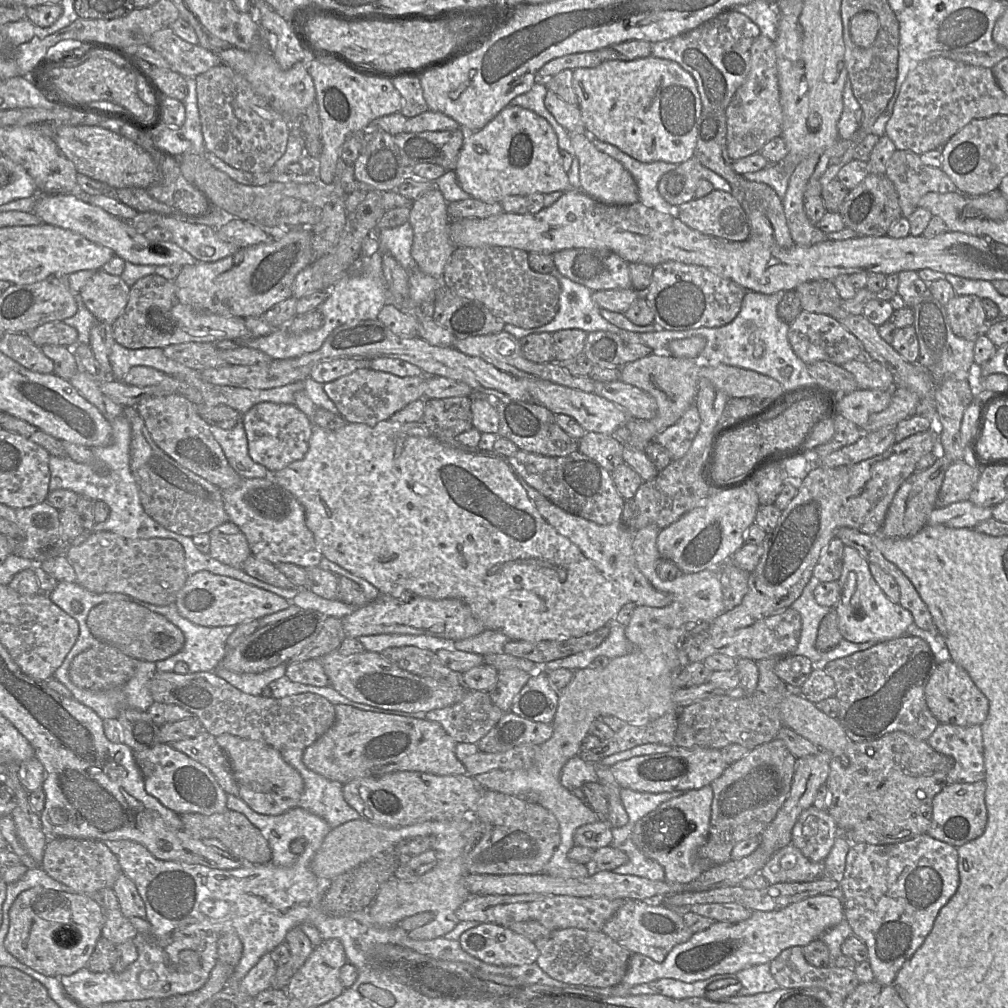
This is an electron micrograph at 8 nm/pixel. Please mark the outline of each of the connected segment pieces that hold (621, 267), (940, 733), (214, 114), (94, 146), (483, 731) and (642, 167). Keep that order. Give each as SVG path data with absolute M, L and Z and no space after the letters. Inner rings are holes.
M564 249L552 258L563 276L593 292L632 288L629 263L613 252Z
M939 723L926 741L935 751L953 759L946 777L947 784L974 783L985 779L980 725Z
M221 63L198 75L196 82L198 111L206 150L234 168L251 173L269 172L284 155L290 137L290 129L283 117L254 92L241 74L225 64Z
M56 124L54 141L75 166L78 173L104 182L116 189L146 189L158 179L158 168L152 156L133 141L99 126Z
M468 691L462 700L426 712L425 719L436 721L456 741L477 744L505 714L484 691Z
M588 131L585 135L599 151L619 161L630 172L637 184L638 202L648 208L678 218L678 206L667 203L661 197L658 192L658 183L664 174L673 171L679 164L663 161L643 163L630 157L616 146L593 137Z

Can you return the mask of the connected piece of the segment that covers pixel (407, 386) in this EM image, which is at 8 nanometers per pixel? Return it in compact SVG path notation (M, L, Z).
M369 368L356 369L349 375L323 384L323 389L346 423L362 423L373 426L380 421L389 420L394 413L409 403L423 399L426 376L399 377Z

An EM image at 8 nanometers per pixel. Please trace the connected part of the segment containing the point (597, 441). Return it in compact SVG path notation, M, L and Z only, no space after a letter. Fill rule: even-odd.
M586 432L578 441L578 451L611 473L624 463L623 444L614 435Z

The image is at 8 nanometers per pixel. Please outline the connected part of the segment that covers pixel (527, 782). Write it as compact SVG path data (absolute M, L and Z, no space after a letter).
M650 524L634 532L633 549L639 570L656 590L672 595L672 603L662 608L637 606L625 627L625 636L632 646L631 652L610 659L603 669L587 667L574 671L570 683L559 692L558 707L552 722L553 735L537 747L534 764L529 769L497 769L474 777L481 787L490 791L516 797L533 792L537 795L537 803L555 815L560 826L561 842L540 873L565 878L586 878L592 874L591 866L571 861L568 853L575 846L575 831L583 825L597 822L600 817L560 782L563 767L581 751L581 743L590 733L592 723L610 715L627 724L641 725L678 709L672 699L674 680L684 665L691 663L681 650L686 635L683 625L693 621L711 622L726 612L716 570L681 573L671 581L658 576L656 566L661 555L657 538L661 530L657 525Z

